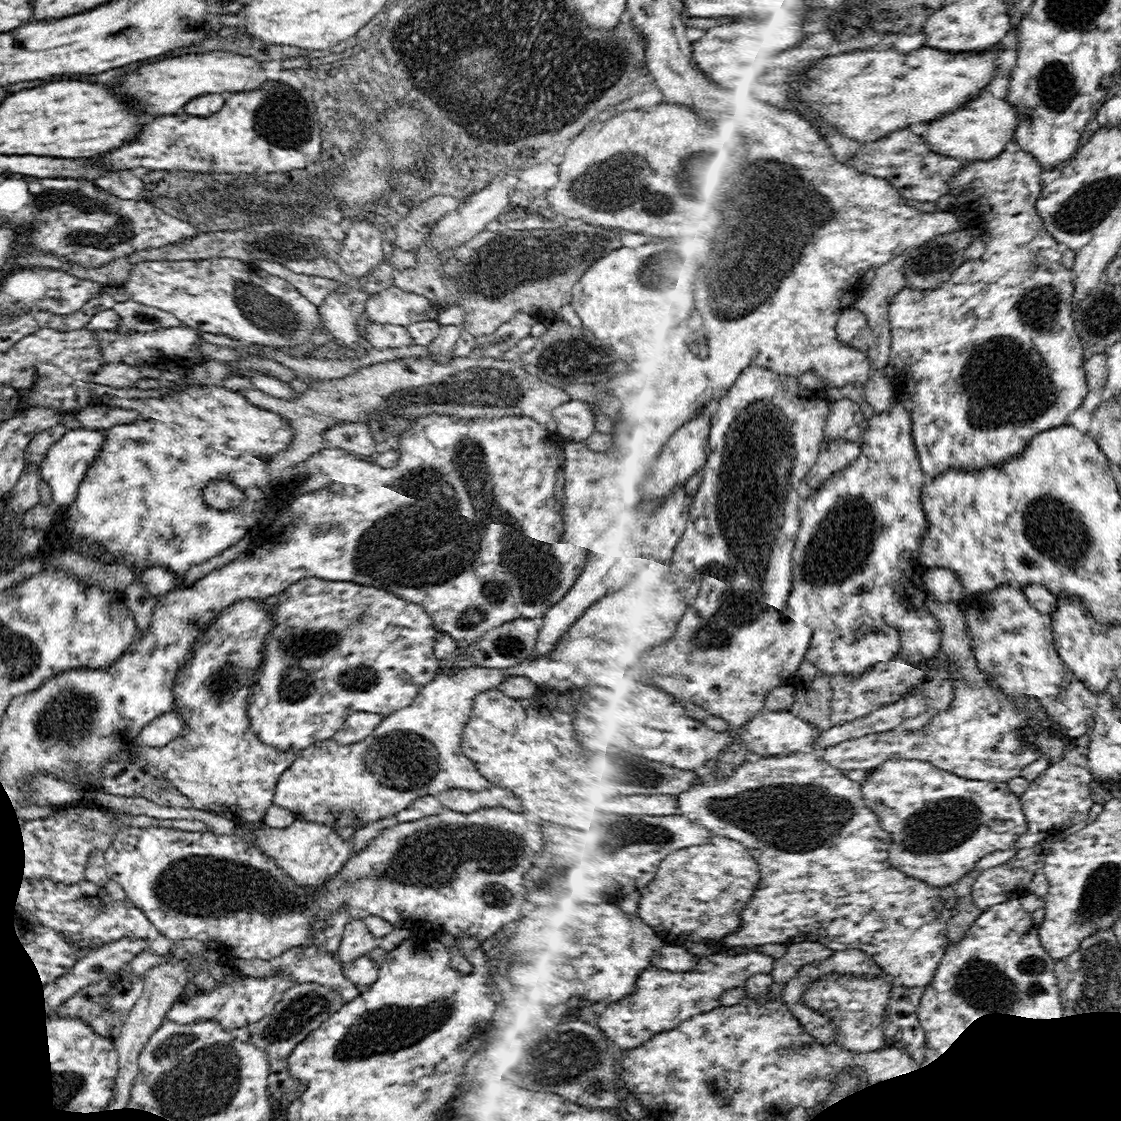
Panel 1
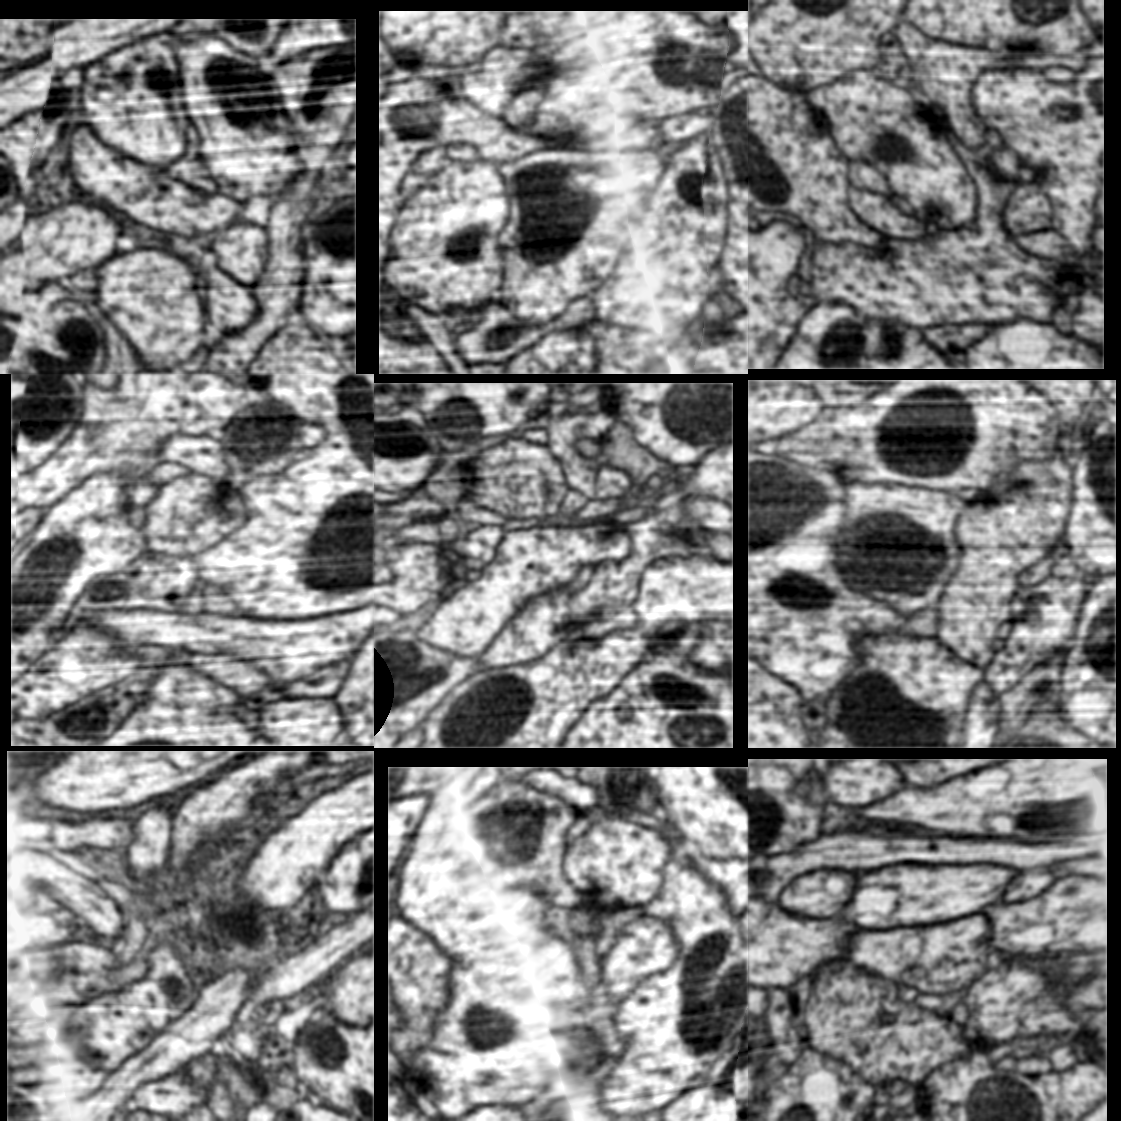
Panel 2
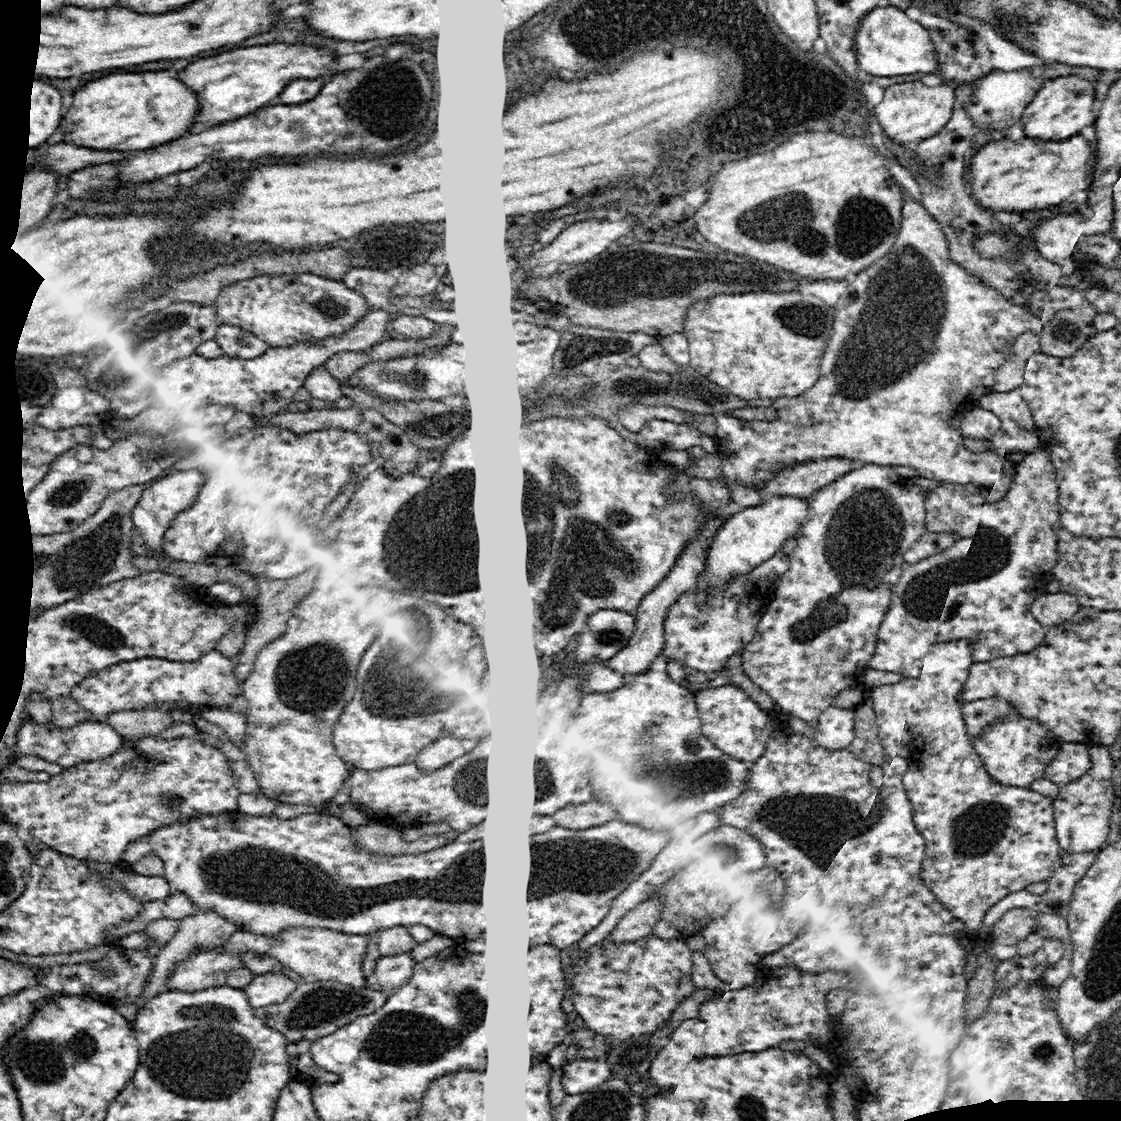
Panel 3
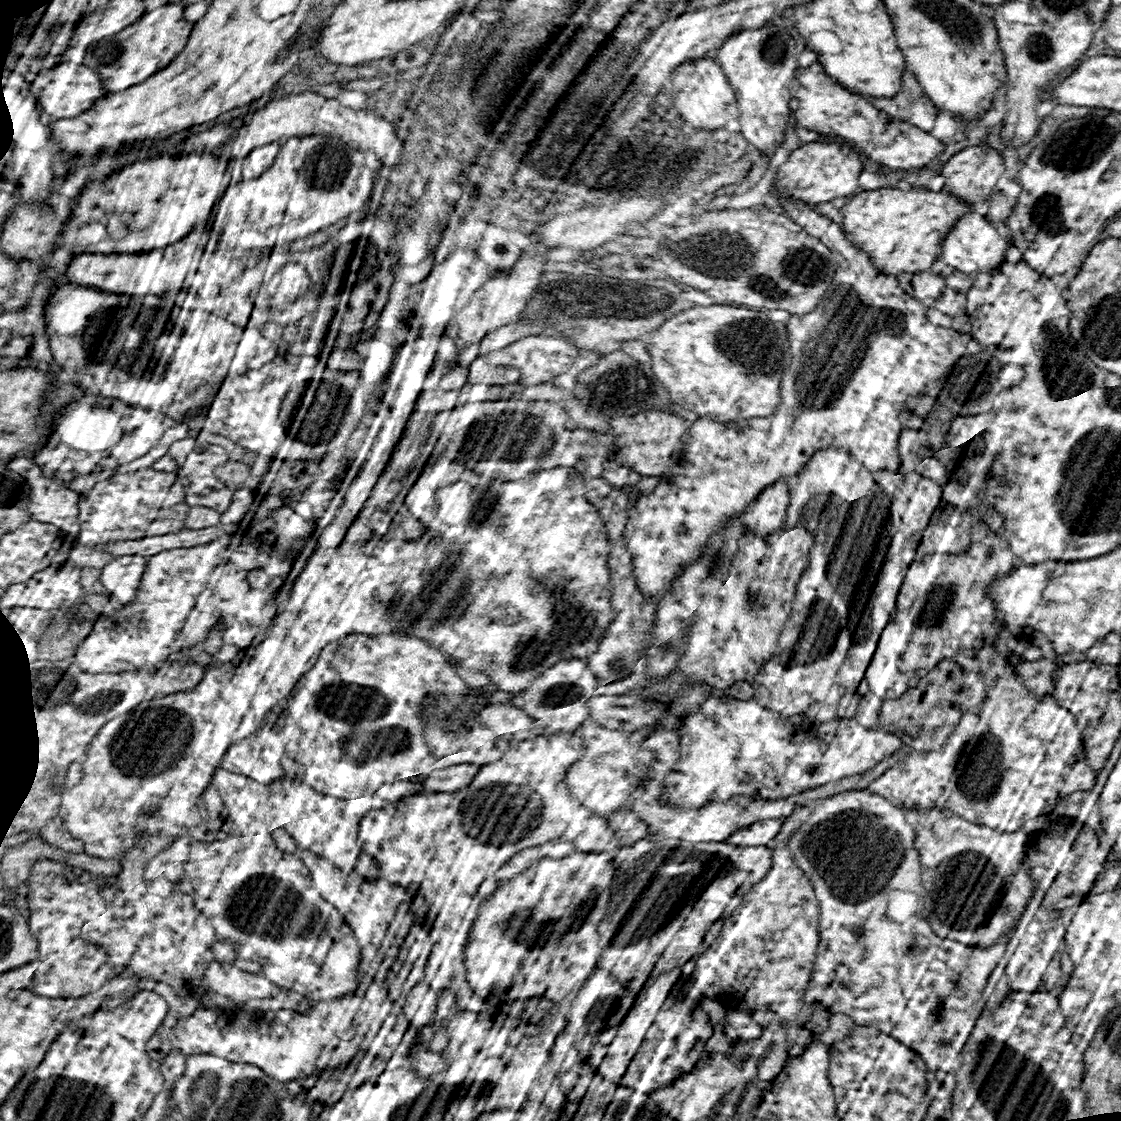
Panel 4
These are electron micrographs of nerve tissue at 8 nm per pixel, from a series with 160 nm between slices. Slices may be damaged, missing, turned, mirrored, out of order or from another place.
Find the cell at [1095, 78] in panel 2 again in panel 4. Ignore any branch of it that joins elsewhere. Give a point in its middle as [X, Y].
[439, 846]

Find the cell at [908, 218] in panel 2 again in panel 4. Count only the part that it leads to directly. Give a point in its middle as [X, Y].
[227, 979]

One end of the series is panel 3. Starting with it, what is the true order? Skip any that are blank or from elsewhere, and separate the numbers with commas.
3, 1, 4, 2

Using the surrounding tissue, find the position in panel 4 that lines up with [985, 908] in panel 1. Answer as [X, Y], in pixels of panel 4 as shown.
[1012, 998]

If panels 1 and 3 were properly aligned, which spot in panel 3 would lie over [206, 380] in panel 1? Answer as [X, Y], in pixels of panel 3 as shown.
[282, 412]

